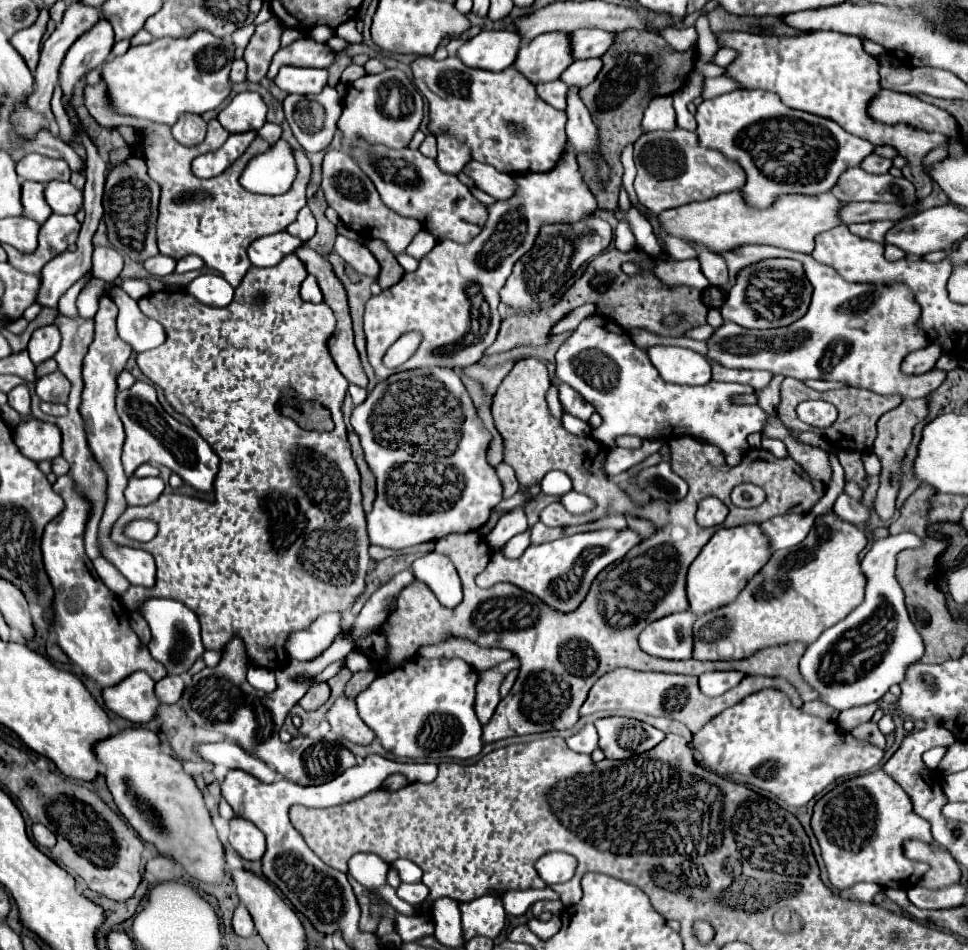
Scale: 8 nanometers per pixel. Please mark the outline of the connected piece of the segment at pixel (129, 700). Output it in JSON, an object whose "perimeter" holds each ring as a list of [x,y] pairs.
{"perimeter":[[[134,672],[130,678],[108,686],[102,690],[104,704],[118,716],[134,722],[146,724],[154,718],[156,708],[160,706],[154,696],[154,680],[146,672]]]}

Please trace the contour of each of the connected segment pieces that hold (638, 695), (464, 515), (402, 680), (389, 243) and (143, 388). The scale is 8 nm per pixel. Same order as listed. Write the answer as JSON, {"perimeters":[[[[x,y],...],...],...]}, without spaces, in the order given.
{"perimeters":[[[[616,668],[602,678],[596,680],[592,686],[586,702],[580,708],[580,716],[594,714],[598,710],[632,710],[632,712],[644,712],[650,716],[664,716],[670,720],[678,720],[688,726],[690,732],[698,732],[704,724],[708,724],[714,716],[718,716],[722,710],[738,704],[746,696],[760,692],[764,688],[778,688],[786,692],[790,702],[800,708],[802,700],[798,698],[798,692],[790,686],[790,682],[782,678],[766,678],[766,676],[748,676],[744,678],[736,688],[728,690],[726,694],[718,698],[706,698],[698,690],[698,680],[694,676],[682,676],[682,674],[660,674],[660,672],[636,672],[630,668]]],[[[418,368],[418,370],[392,374],[390,378],[380,380],[376,384],[376,388],[368,394],[368,398],[360,406],[354,408],[350,422],[352,422],[354,432],[360,436],[360,442],[362,442],[364,454],[366,454],[366,462],[376,478],[376,500],[374,500],[372,511],[366,516],[370,544],[376,544],[382,548],[408,548],[408,546],[416,546],[420,542],[434,542],[434,540],[438,540],[446,534],[452,534],[452,532],[474,532],[488,520],[490,510],[502,500],[500,480],[496,476],[496,470],[486,460],[486,448],[490,442],[490,434],[484,430],[482,420],[476,416],[470,394],[466,392],[460,376],[454,370],[450,370],[450,368]]],[[[416,656],[382,680],[374,680],[358,694],[356,704],[364,724],[394,756],[468,760],[482,750],[482,726],[474,712],[476,682],[476,670],[460,658],[426,660]]],[[[328,150],[322,162],[322,182],[320,182],[328,206],[332,206],[346,228],[362,234],[362,240],[382,240],[386,248],[392,254],[402,254],[406,246],[412,242],[412,238],[422,230],[422,224],[418,224],[412,218],[402,218],[390,208],[386,208],[378,196],[378,190],[374,188],[372,180],[366,178],[366,174],[358,168],[358,162],[340,150]]],[[[136,380],[132,388],[116,394],[116,412],[126,430],[126,444],[122,454],[122,464],[126,464],[126,476],[146,462],[162,464],[178,474],[186,484],[194,486],[196,490],[208,492],[212,490],[214,476],[218,472],[218,456],[210,450],[208,442],[190,426],[172,418],[158,402],[156,390],[152,384]]]]}

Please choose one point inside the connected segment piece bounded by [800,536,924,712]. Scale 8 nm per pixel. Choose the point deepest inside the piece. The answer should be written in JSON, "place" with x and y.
{"place":[852,680]}

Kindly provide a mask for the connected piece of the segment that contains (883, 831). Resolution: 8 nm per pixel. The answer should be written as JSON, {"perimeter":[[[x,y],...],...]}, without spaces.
{"perimeter":[[[882,770],[850,778],[824,794],[814,804],[810,824],[822,850],[828,880],[838,890],[856,882],[874,882],[882,888],[908,890],[930,870],[928,864],[908,860],[902,854],[904,840],[916,838],[934,842],[930,824],[912,812],[908,794],[902,792],[902,788],[898,788],[898,784]]]}

